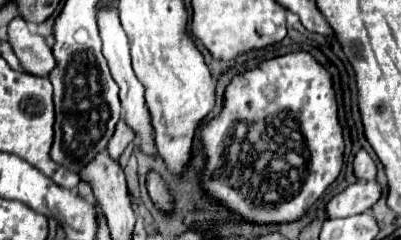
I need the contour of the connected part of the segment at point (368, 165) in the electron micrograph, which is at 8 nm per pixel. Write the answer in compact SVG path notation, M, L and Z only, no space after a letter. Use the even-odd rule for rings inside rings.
M365 150L357 152L353 168L355 168L355 176L359 180L373 180L377 176L377 166L375 166L375 162L371 160L371 156Z

